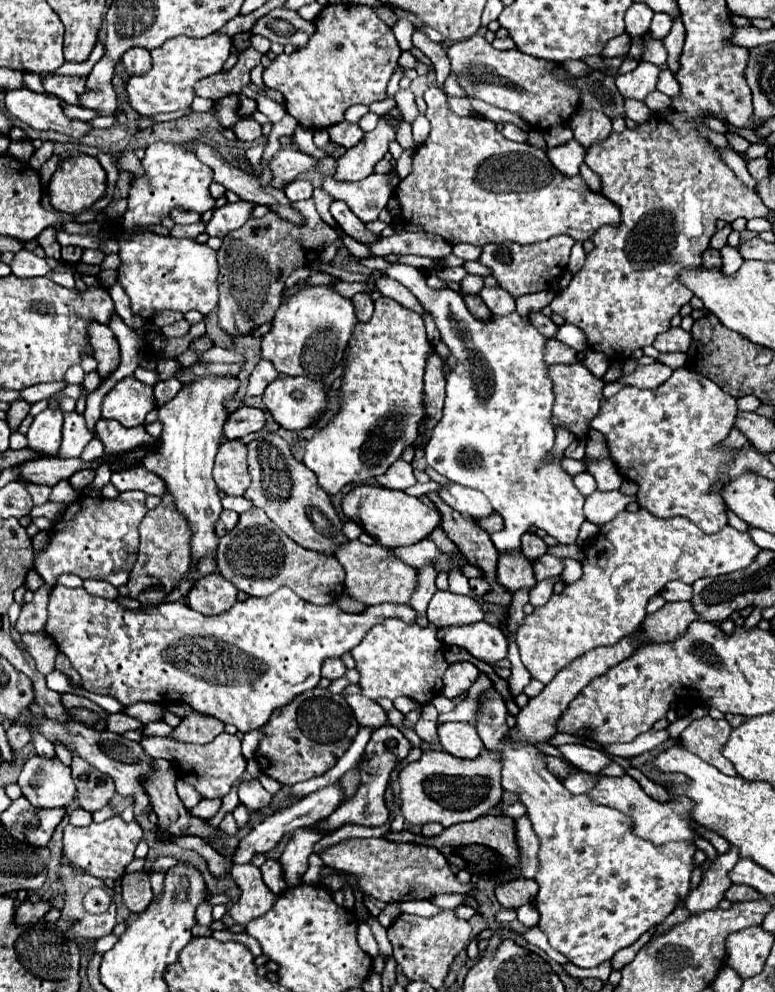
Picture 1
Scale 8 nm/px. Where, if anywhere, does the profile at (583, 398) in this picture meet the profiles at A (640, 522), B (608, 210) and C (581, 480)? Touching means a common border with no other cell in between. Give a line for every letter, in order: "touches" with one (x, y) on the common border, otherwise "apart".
A: apart
B: apart
C: apart

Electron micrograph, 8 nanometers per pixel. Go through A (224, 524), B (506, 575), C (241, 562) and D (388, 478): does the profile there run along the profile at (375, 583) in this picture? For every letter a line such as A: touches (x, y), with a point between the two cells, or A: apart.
A: apart
B: apart
C: touches (343, 568)
D: apart

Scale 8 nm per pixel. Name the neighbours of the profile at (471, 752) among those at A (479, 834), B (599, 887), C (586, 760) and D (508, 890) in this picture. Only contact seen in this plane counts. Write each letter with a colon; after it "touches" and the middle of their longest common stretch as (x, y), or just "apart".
A: apart
B: touches (478, 735)
C: apart
D: apart

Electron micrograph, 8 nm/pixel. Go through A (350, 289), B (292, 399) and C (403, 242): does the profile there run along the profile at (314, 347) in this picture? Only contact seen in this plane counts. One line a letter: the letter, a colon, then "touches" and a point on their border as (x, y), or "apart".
A: touches (339, 293)
B: touches (301, 375)
C: apart

